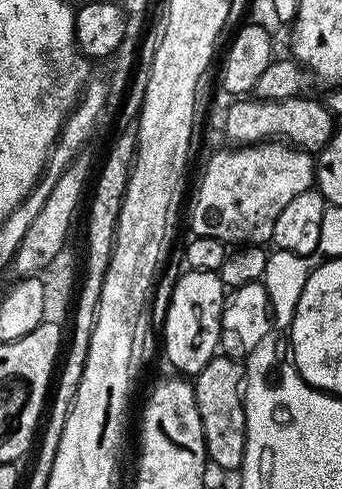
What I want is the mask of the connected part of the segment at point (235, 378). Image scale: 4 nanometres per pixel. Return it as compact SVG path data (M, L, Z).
M217 353L211 361L194 376L196 396L194 402L202 417L204 441L208 445L211 466L221 467L222 472L232 473L244 462L244 447L248 443L248 418L244 415L242 388L246 367L239 359Z

